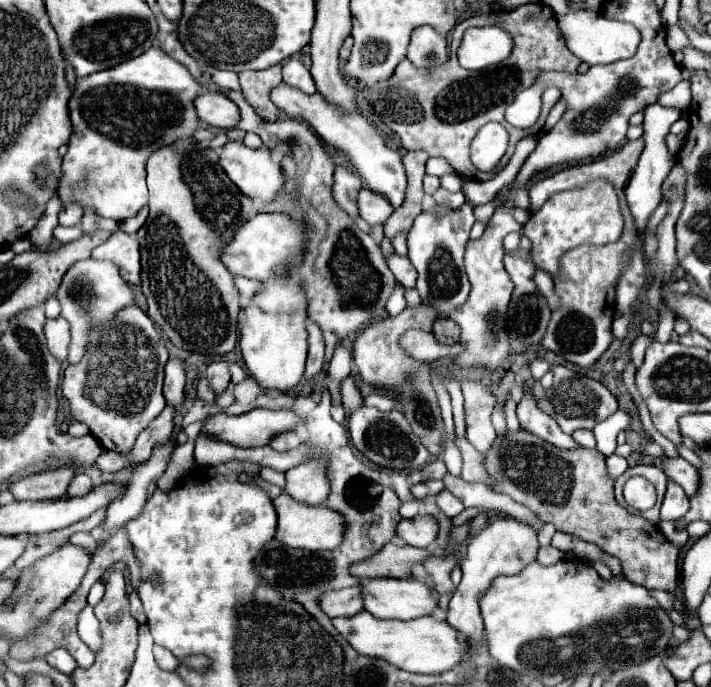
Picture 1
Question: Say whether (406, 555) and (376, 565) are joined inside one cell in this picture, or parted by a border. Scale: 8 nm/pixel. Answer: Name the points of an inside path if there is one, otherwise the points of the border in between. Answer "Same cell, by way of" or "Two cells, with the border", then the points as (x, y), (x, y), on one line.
Same cell, by way of (391, 559)

